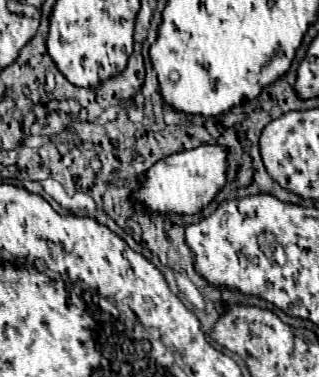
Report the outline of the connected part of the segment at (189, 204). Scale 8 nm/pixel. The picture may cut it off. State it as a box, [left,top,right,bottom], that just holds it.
[133,144,227,214]

